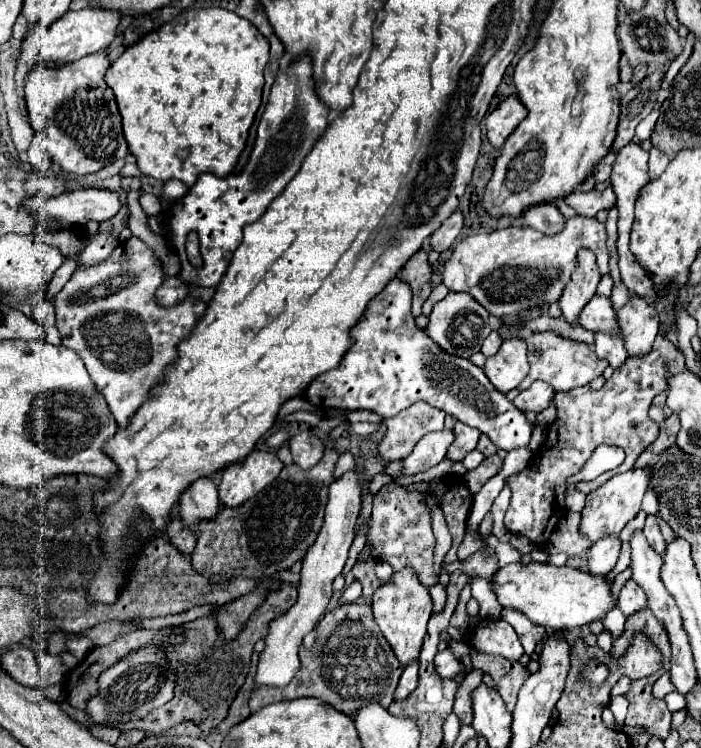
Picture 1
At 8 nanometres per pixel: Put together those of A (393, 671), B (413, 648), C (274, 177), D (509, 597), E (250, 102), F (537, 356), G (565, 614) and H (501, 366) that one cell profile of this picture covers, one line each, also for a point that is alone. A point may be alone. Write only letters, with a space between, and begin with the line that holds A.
A
B
C
D G
E
F
H

